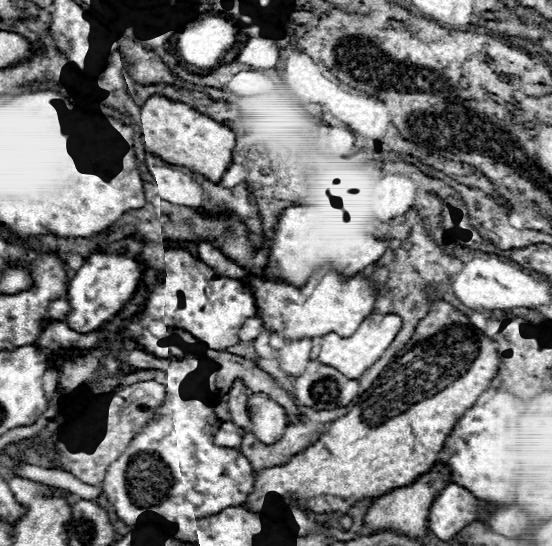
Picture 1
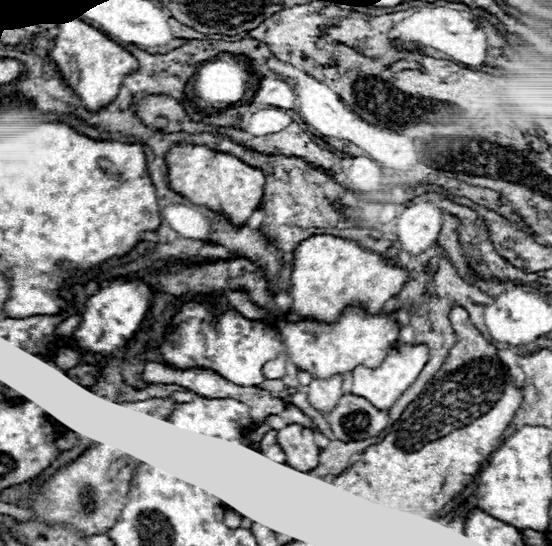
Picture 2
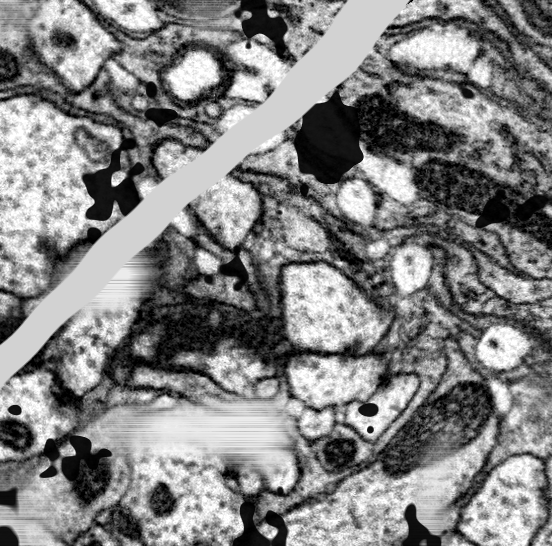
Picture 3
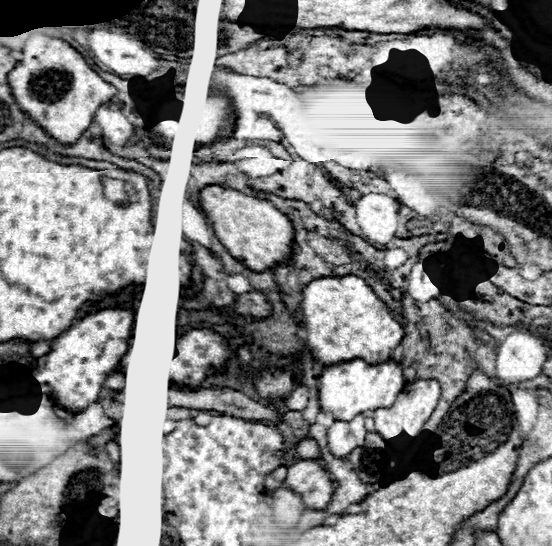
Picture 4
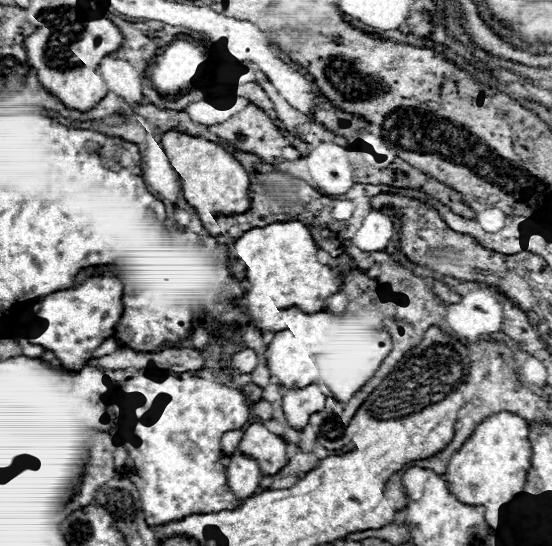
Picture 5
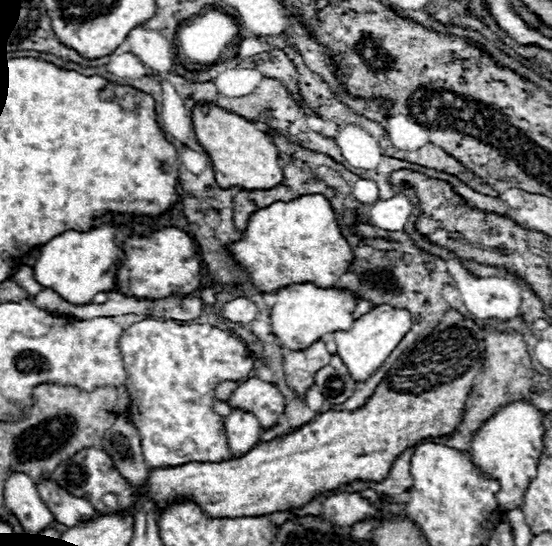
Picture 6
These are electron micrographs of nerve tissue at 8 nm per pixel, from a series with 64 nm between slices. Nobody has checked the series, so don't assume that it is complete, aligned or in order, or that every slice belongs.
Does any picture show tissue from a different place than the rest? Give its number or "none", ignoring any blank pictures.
none

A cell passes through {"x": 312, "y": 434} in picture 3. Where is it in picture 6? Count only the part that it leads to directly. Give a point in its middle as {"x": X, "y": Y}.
{"x": 301, "y": 367}

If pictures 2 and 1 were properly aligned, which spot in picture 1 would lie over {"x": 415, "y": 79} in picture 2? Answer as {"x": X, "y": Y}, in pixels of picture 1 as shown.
{"x": 396, "y": 44}

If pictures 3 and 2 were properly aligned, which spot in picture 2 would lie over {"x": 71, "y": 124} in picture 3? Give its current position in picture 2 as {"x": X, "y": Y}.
{"x": 92, "y": 156}

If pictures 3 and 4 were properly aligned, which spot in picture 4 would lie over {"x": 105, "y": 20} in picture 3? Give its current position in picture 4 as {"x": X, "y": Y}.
{"x": 93, "y": 61}

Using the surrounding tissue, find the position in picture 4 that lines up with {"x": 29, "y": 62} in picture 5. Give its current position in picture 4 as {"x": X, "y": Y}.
{"x": 8, "y": 103}

